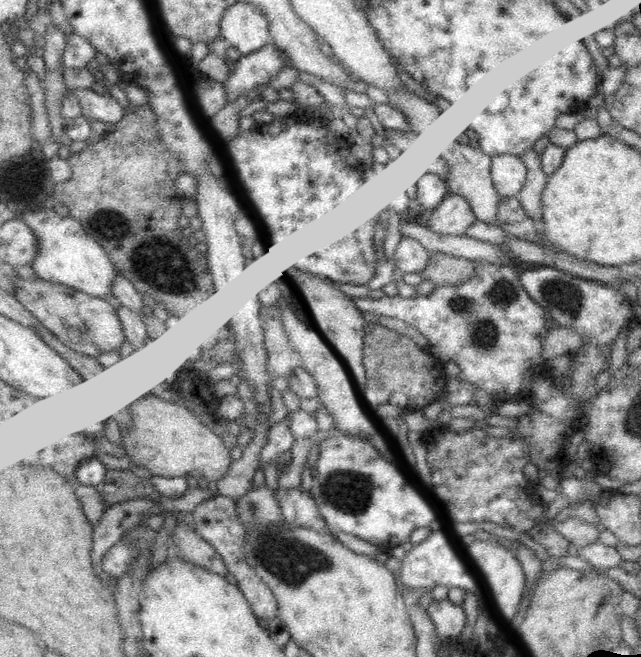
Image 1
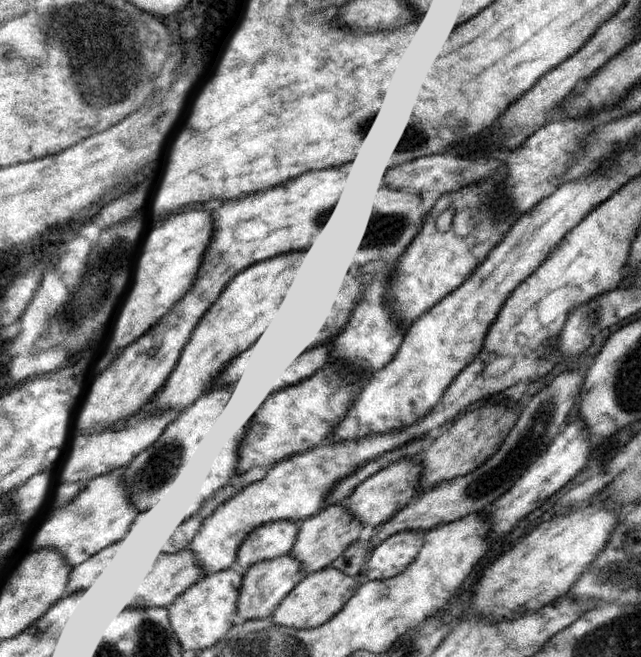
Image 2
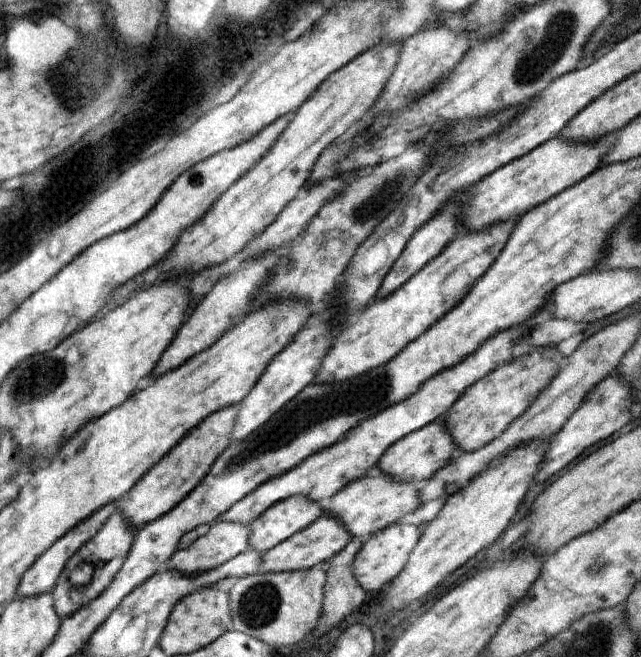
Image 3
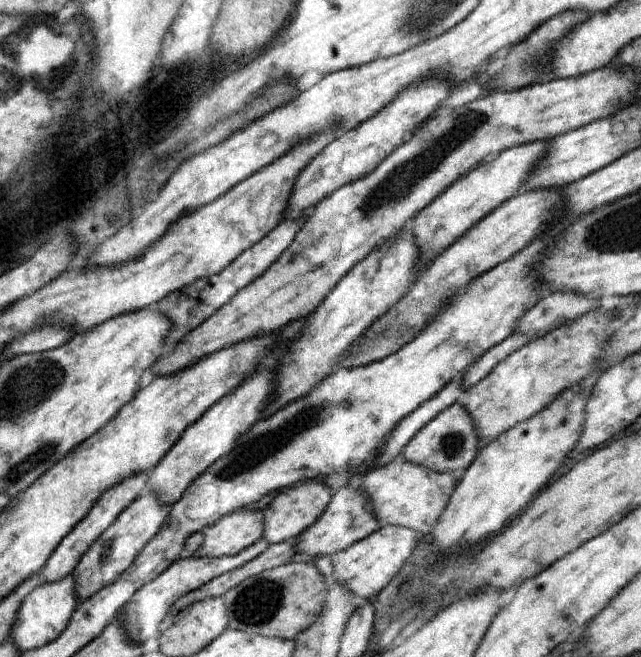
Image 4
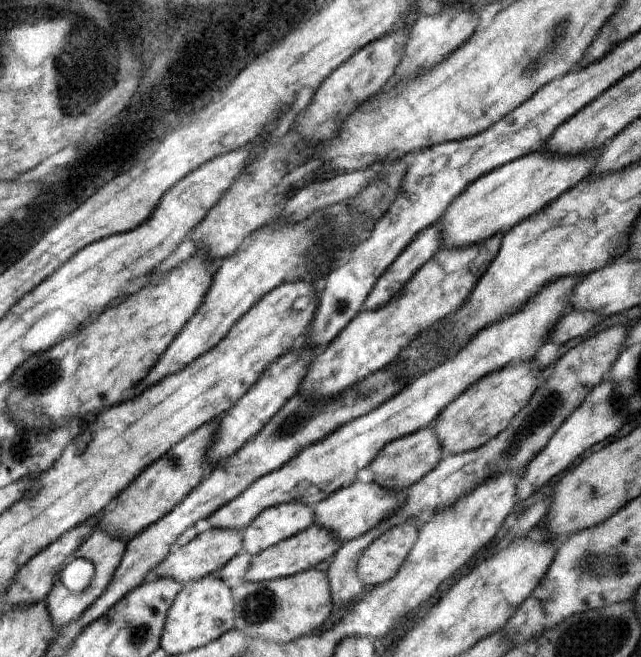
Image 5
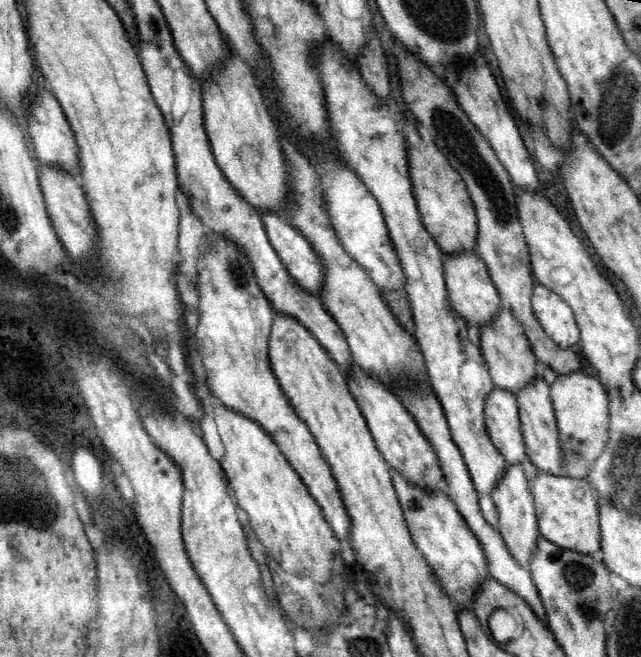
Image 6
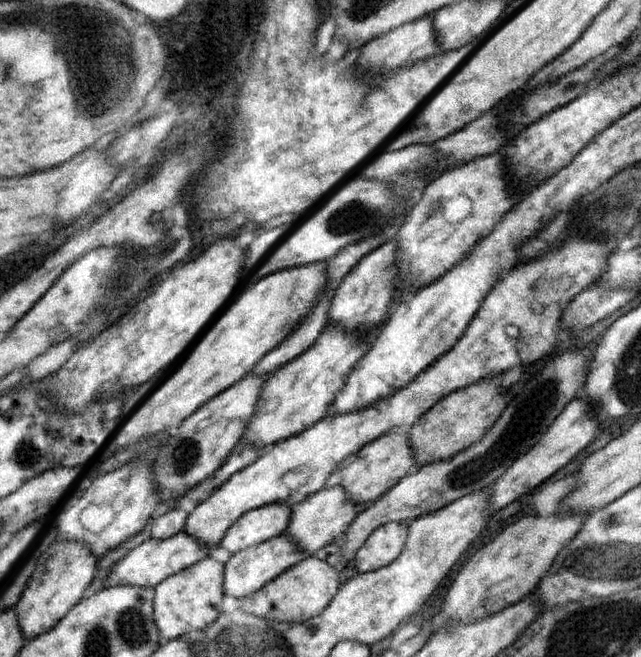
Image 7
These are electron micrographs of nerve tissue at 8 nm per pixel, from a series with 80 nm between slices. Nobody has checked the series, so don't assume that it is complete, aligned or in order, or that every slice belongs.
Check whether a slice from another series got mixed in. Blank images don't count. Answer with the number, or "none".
1

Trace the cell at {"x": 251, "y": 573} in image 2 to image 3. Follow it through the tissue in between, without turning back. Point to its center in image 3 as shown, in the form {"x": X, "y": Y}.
{"x": 326, "y": 538}

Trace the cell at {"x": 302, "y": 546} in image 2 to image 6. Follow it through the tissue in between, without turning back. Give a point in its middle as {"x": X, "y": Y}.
{"x": 510, "y": 355}

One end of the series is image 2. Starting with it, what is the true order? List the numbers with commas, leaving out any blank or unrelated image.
2, 7, 6, 5, 3, 4

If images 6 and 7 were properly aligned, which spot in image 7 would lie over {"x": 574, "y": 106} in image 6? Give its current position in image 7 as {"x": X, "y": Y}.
{"x": 593, "y": 520}

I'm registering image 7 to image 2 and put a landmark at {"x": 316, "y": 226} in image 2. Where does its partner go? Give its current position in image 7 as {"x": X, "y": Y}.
{"x": 334, "y": 229}

